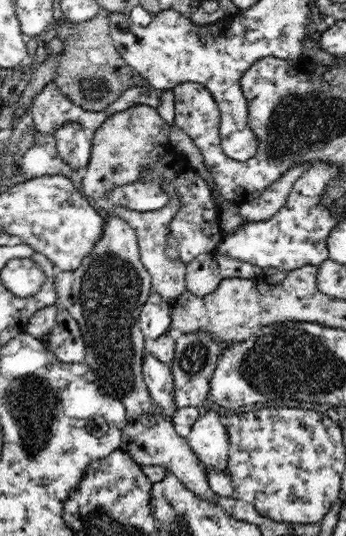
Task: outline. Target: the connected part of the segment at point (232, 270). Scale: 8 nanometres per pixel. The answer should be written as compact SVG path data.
M214 249L187 263L186 272L188 291L202 298L215 292L226 278L256 279L263 270L254 264L220 254Z

